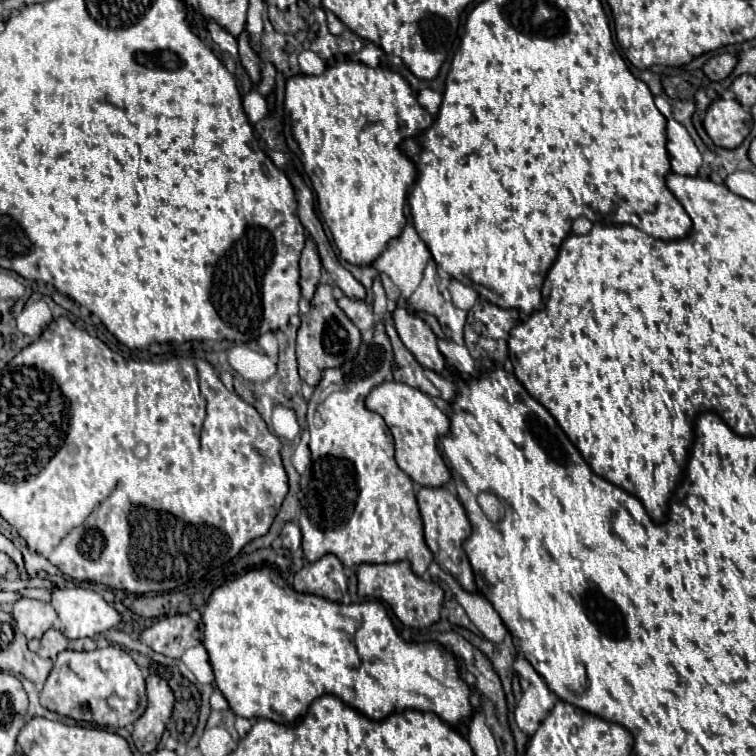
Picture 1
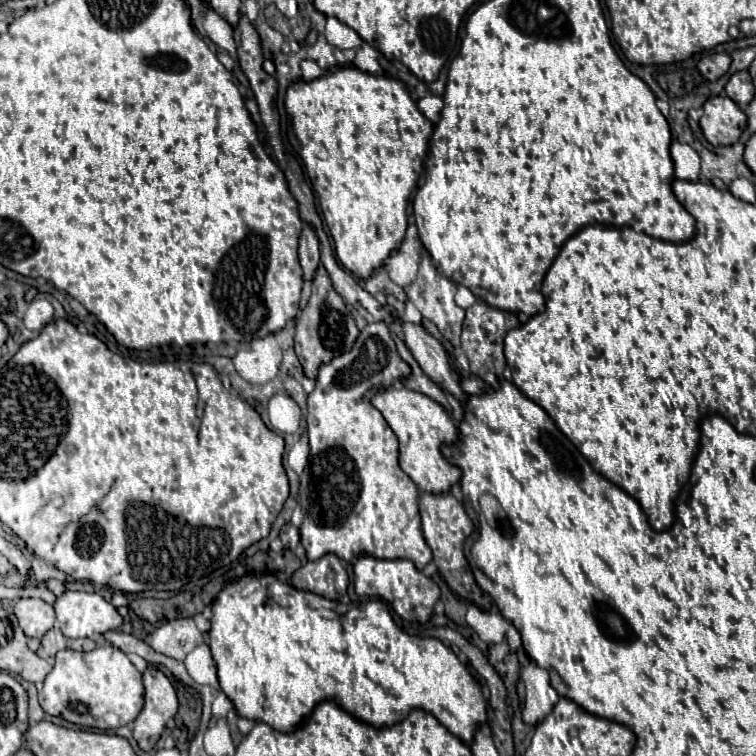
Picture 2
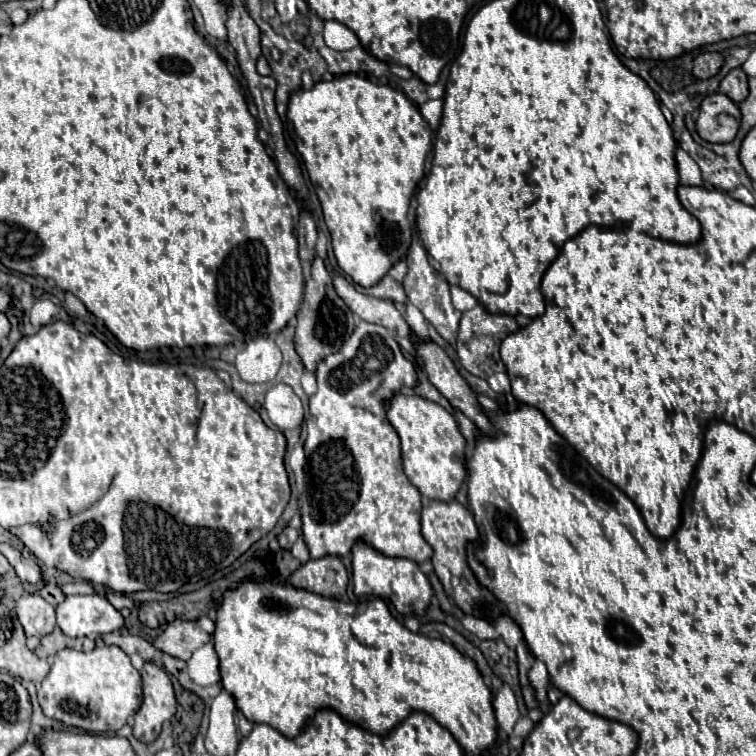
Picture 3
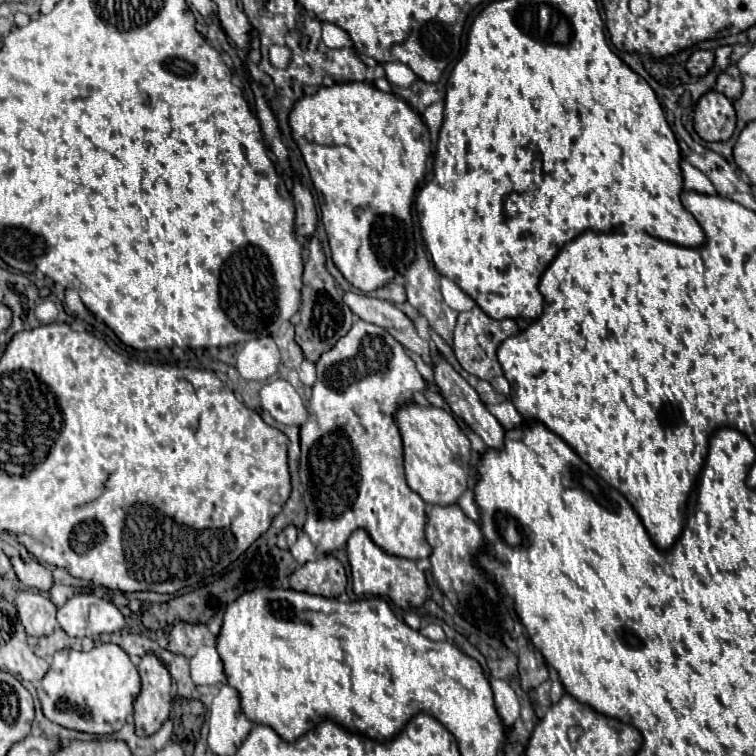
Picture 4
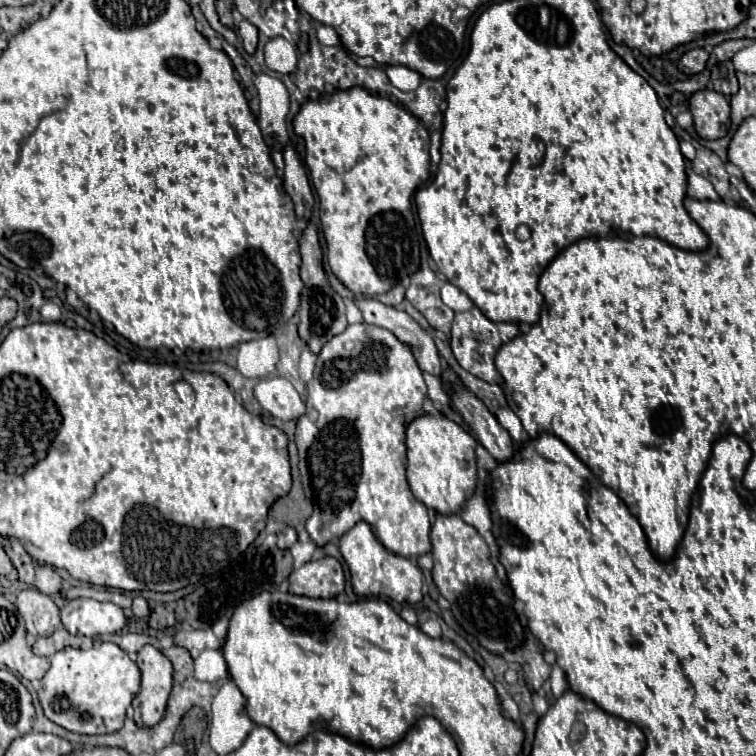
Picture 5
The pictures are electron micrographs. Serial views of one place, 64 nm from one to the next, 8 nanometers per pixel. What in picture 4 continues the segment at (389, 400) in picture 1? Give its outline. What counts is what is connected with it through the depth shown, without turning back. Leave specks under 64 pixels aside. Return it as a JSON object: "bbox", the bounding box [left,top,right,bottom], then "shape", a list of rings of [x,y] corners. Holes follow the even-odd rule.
{"bbox":[396,404,470,506],"shape":[[[410,404],[400,408],[396,422],[404,440],[404,466],[408,486],[426,502],[438,506],[456,504],[458,498],[468,490],[470,476],[470,440],[460,430],[458,422],[442,408]]]}

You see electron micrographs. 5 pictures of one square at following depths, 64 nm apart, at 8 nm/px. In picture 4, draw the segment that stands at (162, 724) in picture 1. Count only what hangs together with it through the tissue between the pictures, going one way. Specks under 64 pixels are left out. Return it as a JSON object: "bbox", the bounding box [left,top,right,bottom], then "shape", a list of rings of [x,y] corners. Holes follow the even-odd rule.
{"bbox":[134,652,172,736],"shape":[[[146,652],[138,664],[142,692],[134,700],[134,724],[138,736],[154,734],[170,714],[172,678],[168,666],[152,652]]]}

